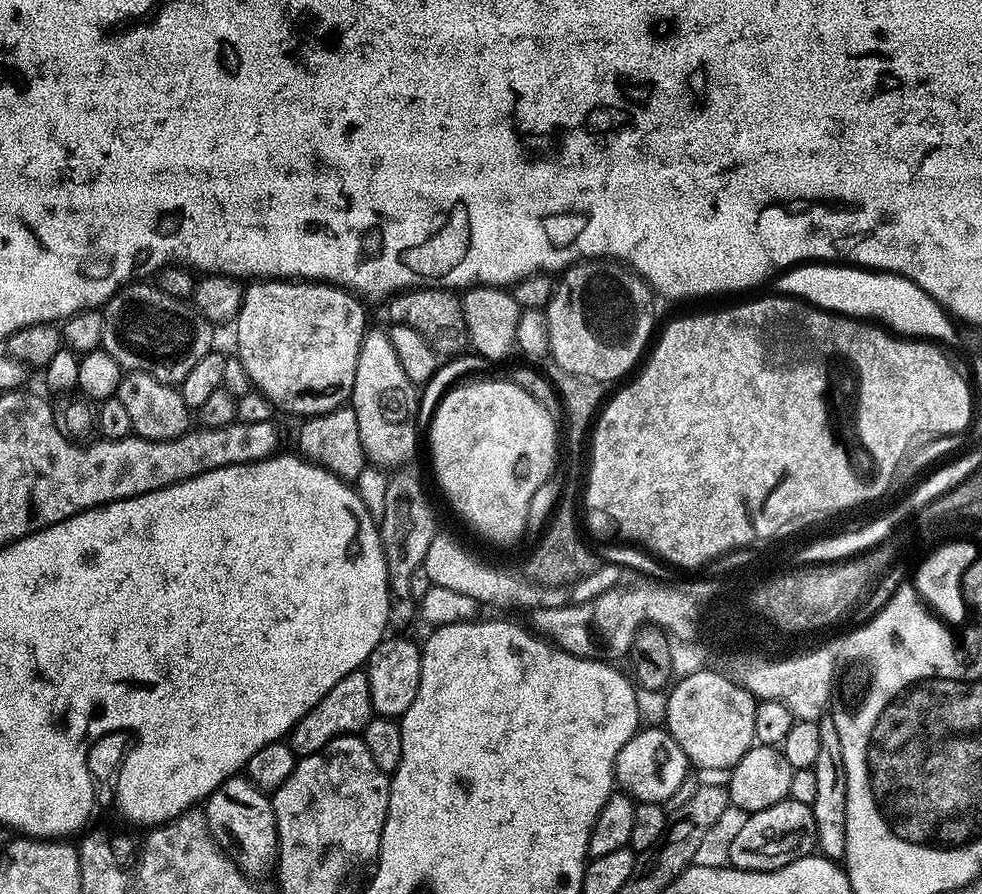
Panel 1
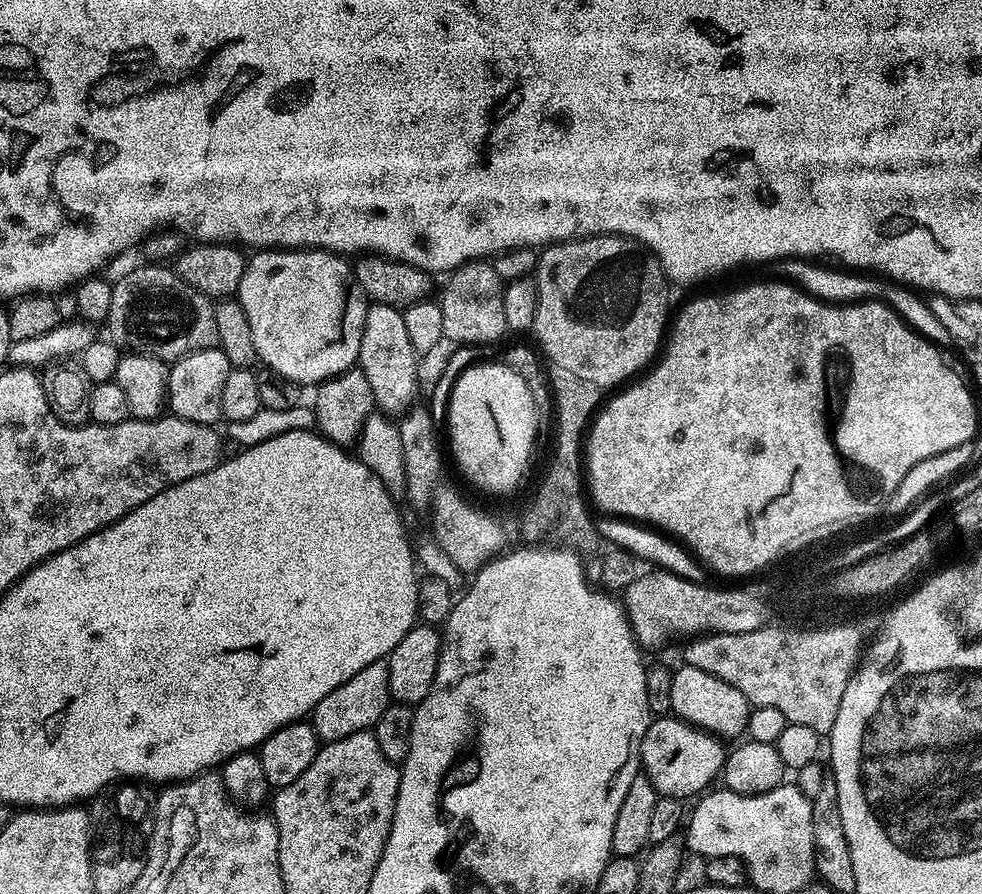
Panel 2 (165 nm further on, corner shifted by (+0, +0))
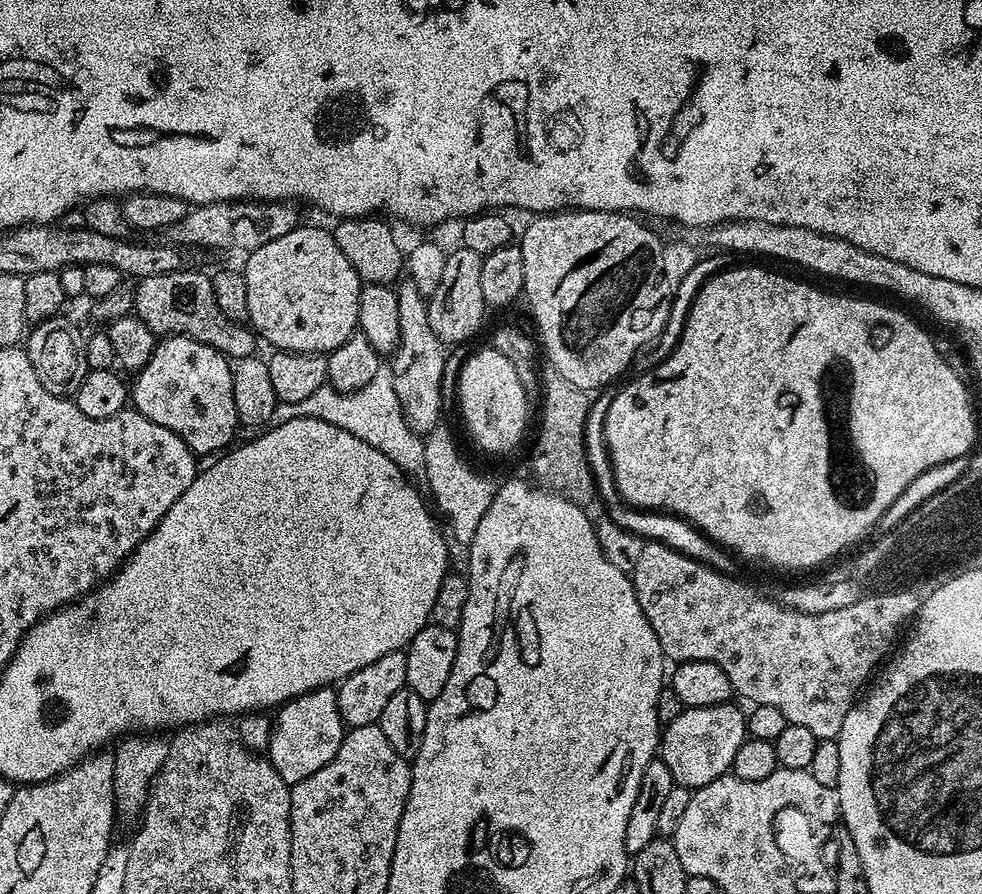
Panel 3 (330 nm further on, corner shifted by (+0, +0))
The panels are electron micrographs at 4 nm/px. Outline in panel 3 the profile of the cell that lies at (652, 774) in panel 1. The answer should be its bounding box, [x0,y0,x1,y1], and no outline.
[658,703,748,790]

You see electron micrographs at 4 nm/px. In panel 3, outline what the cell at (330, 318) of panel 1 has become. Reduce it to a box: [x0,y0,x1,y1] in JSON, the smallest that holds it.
[242,226,362,354]

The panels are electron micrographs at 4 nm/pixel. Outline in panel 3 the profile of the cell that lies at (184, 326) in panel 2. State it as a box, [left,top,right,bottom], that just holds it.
[133,270,257,362]

